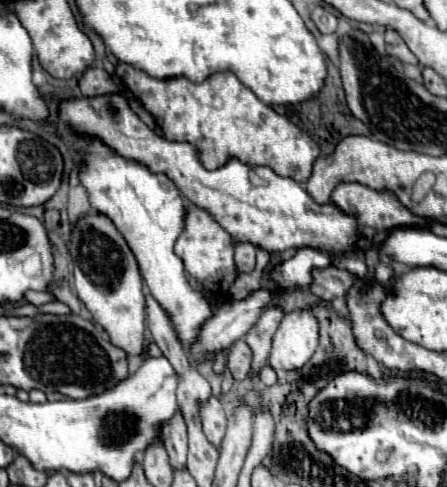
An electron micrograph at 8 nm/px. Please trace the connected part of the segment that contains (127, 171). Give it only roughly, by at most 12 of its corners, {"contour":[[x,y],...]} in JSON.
{"contour":[[72,133],[108,215],[184,347],[212,315],[174,243],[186,201],[146,165]]}

